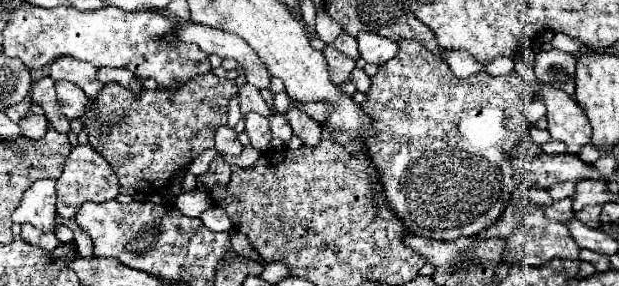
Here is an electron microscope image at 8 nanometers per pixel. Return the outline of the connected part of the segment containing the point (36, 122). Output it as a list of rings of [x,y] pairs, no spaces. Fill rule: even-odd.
[[[28,116],[28,118],[20,120],[18,124],[22,128],[22,134],[30,140],[40,140],[46,134],[46,128],[48,128],[48,122],[46,122],[44,116]]]

